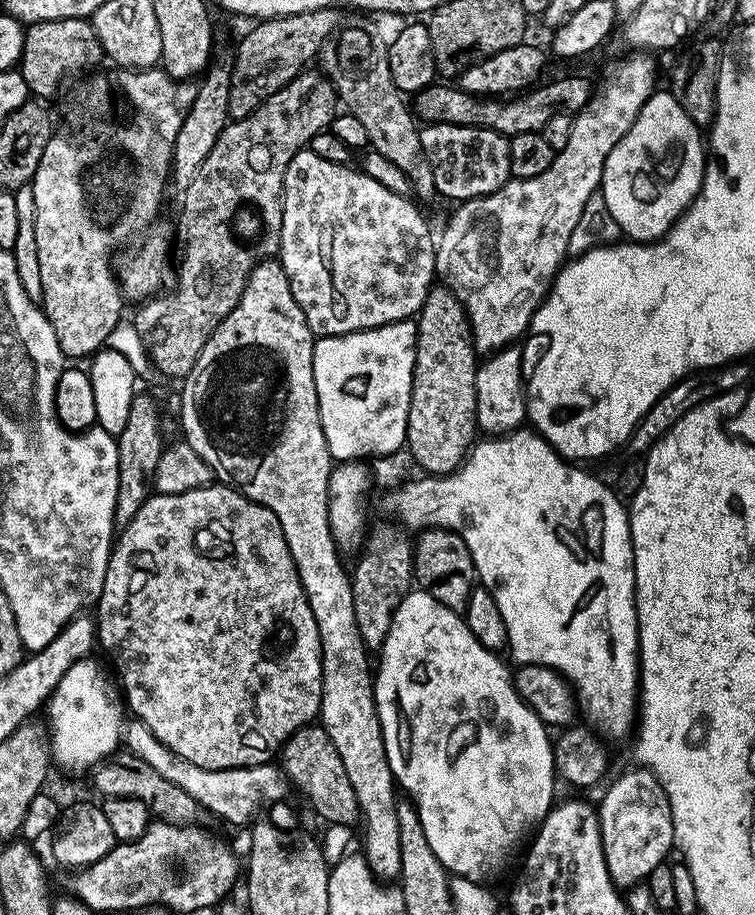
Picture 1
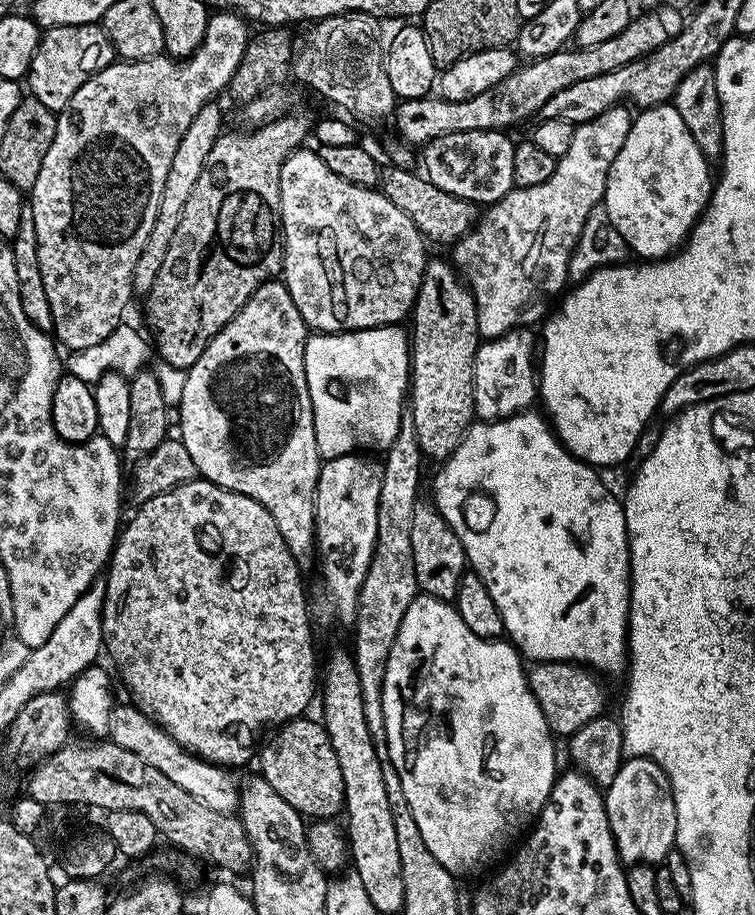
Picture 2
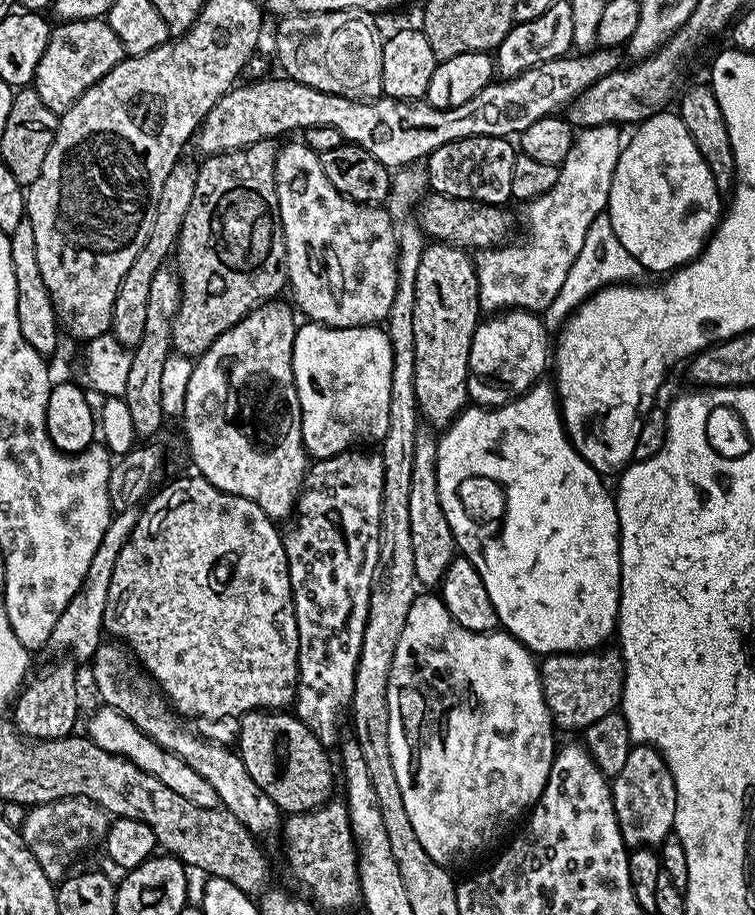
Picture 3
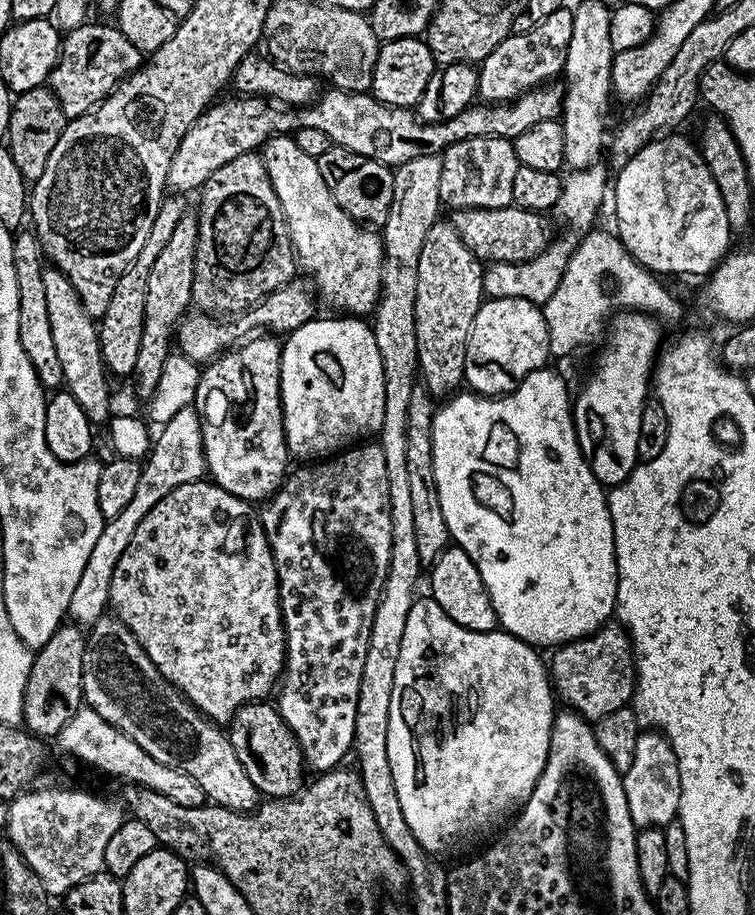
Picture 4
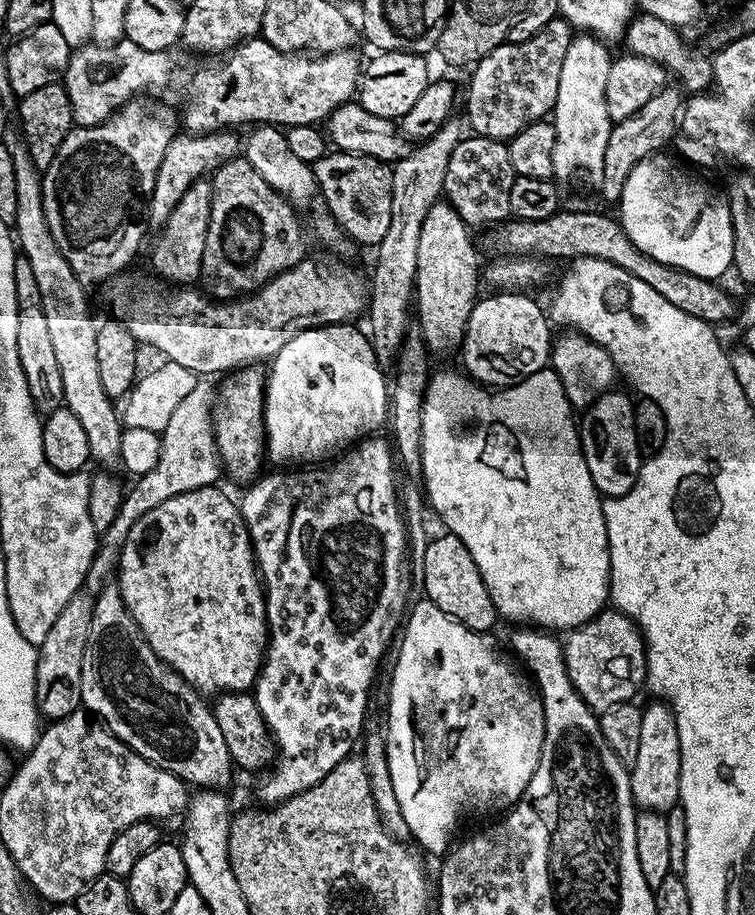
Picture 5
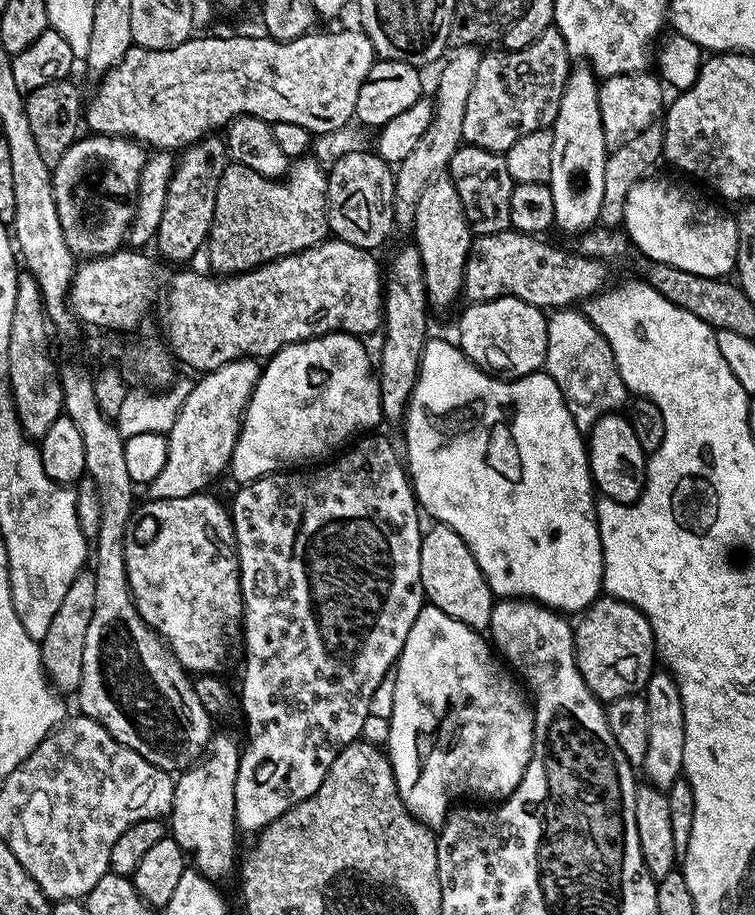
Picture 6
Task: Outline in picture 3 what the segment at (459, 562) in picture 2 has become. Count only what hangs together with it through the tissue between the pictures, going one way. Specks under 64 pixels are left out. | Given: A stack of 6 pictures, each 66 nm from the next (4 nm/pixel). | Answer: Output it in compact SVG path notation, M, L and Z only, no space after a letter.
M422 422L416 431L414 446L414 478L410 478L410 539L414 546L414 574L425 589L443 585L446 570L457 559L456 536L446 522L442 498L438 498L438 439L437 429Z

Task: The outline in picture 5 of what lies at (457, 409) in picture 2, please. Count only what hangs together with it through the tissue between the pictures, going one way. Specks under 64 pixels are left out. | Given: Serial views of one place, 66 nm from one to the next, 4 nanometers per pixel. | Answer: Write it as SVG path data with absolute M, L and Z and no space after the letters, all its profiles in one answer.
M437 202L430 206L425 221L422 222L422 234L418 237L418 266L416 267L416 286L414 289L414 316L420 319L418 331L424 339L429 353L452 352L464 342L464 331L470 322L472 308L476 305L478 293L482 288L481 253L477 245L472 245L472 233L458 210L447 202Z

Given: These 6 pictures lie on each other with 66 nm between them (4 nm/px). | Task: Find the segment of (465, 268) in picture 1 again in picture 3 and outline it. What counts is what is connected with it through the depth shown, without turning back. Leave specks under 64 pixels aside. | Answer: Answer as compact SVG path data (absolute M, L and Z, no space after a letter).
M614 124L583 129L573 139L570 154L566 154L564 163L559 165L560 173L558 182L554 182L554 190L527 201L524 224L528 227L528 233L525 234L524 240L518 241L517 244L505 242L499 247L486 248L475 253L478 298L485 313L499 314L509 310L523 310L542 314L550 306L550 302L554 302L558 290L562 290L562 282L566 282L566 274L570 274L570 266L574 266L574 258L578 258L578 250L582 250L582 242L586 242L586 230L590 230L590 222L605 215L612 175L618 166L622 147L620 132L621 129Z

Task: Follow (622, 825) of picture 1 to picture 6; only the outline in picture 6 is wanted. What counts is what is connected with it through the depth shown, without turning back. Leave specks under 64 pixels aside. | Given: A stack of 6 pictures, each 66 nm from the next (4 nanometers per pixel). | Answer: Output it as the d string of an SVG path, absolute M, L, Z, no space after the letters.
M667 670L653 671L648 685L642 693L646 702L646 710L650 713L650 742L646 746L646 758L642 765L643 779L654 787L666 790L675 780L681 779L682 750L686 750L686 722L680 683Z

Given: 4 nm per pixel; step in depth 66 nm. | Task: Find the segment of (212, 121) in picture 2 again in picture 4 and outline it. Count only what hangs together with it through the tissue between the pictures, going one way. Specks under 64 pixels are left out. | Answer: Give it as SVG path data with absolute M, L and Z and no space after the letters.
M172 194L160 205L158 214L154 218L154 226L150 226L150 235L142 245L142 250L138 250L138 258L134 258L134 262L124 271L122 278L118 278L118 286L114 286L114 298L110 298L110 306L106 306L106 314L99 317L98 331L104 367L113 377L114 375L131 377L135 373L138 346L142 346L146 285L150 279L150 266L154 266L158 253L166 247L166 242L174 235L179 220L184 217L186 211L184 200L183 195Z

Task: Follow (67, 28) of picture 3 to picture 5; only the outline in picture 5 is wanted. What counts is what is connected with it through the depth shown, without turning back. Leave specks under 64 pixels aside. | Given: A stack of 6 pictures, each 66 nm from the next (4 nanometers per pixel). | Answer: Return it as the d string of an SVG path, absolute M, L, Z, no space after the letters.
M126 38L111 46L85 42L68 57L62 77L70 98L72 123L75 127L98 126L109 120L129 100L148 94L151 88L164 88L176 76L176 60L171 51L151 52L134 46Z

